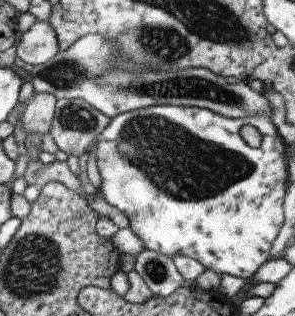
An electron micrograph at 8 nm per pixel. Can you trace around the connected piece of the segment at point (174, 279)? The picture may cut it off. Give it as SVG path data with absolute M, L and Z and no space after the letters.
M145 248L139 252L133 269L157 296L169 297L183 285L184 277L177 270L173 259L156 251Z

